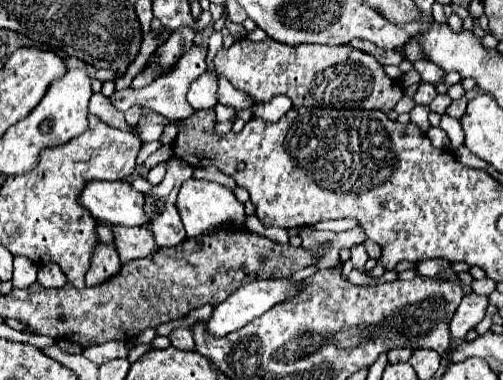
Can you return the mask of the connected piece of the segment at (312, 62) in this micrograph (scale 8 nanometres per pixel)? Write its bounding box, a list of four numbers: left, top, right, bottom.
[215,37,403,113]

